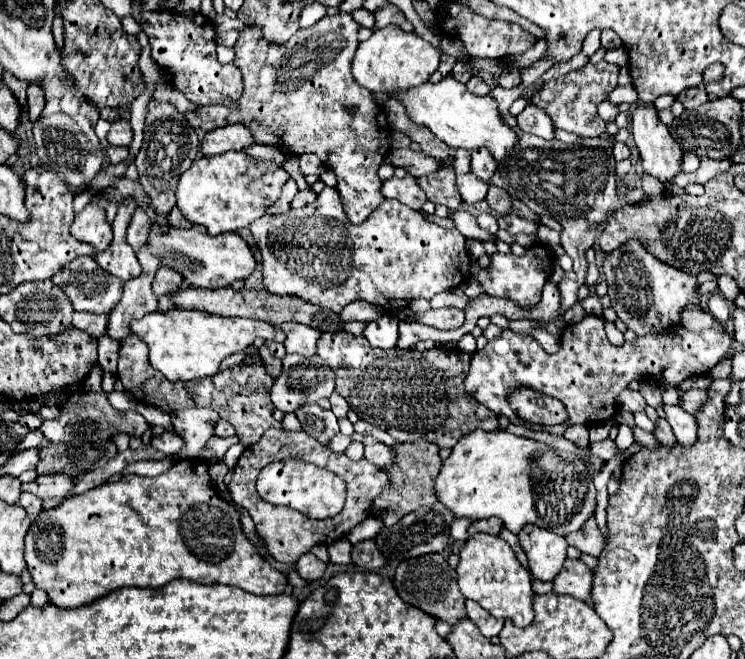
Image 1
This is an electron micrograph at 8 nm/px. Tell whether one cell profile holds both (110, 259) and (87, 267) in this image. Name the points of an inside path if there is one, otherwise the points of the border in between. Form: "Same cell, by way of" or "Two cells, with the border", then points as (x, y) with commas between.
Two cells, with the border (94, 257), (97, 264), (103, 270), (106, 270), (113, 276), (117, 276), (124, 283)

